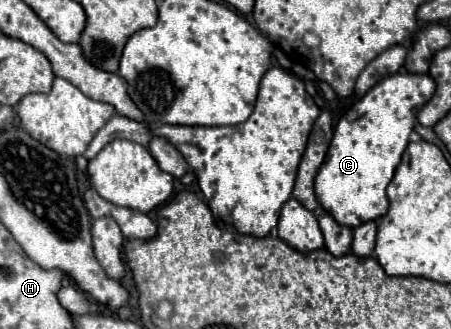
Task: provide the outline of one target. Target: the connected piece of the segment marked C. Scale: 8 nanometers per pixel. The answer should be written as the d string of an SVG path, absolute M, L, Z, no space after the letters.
M395 73L379 81L353 105L357 113L355 119L343 117L337 123L327 157L315 177L315 195L321 207L333 215L339 225L355 229L387 213L389 201L385 189L401 163L419 107L423 107L433 93L435 81L429 75Z

